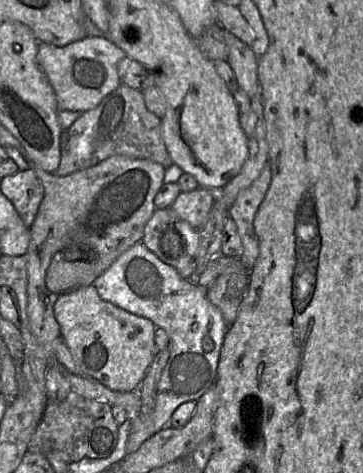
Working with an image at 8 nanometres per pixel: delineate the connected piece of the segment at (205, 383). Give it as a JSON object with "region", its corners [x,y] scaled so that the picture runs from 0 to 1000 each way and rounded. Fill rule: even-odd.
{"region":[[[380,512],[333,537],[253,603],[278,632],[416,677],[430,693],[455,698],[466,712],[466,757],[433,814],[427,858],[408,873],[380,873],[361,886],[361,909],[347,939],[350,960],[375,953],[405,928],[468,894],[479,869],[507,850],[543,848],[592,810],[606,744],[631,687],[609,658],[567,626],[567,613],[540,596],[510,590],[468,560],[446,554],[427,537]]]}

